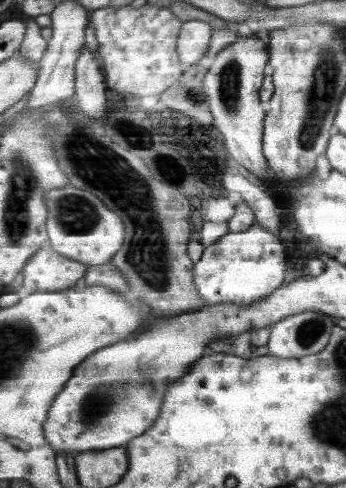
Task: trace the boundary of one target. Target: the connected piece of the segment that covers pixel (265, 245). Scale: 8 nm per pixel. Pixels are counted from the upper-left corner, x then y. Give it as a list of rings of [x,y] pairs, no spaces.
[[[256,224],[244,232],[231,232],[207,247],[202,260],[195,263],[195,281],[201,297],[212,305],[232,302],[250,306],[268,299],[285,284],[288,270],[286,246],[274,232]]]

